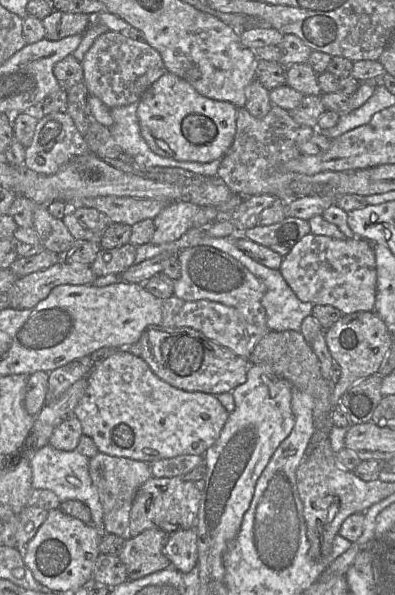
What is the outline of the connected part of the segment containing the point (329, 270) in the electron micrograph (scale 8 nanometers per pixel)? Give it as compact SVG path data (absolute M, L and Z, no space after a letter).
M309 233L282 258L279 271L302 302L330 305L339 309L343 315L363 311L374 312L377 289L376 261L370 242L366 239L356 237L340 240Z

